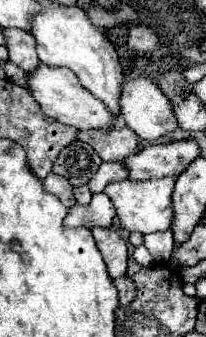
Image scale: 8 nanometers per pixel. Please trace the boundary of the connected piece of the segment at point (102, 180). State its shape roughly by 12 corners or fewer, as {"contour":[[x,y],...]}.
{"contour":[[102,163],[88,187],[100,193],[110,181],[128,177],[126,165]]}

